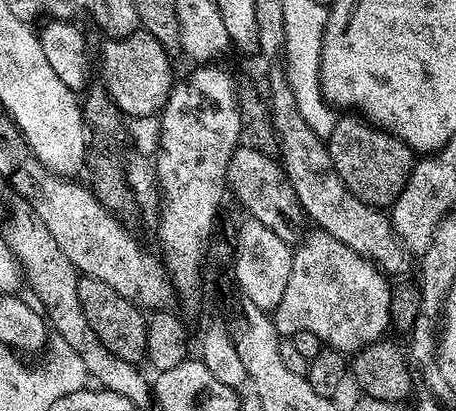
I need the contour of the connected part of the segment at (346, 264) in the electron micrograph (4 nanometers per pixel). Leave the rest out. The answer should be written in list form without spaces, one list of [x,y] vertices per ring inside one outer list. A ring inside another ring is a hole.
[[[313,228],[313,233],[305,239],[299,246],[295,246],[292,254],[292,266],[290,267],[290,283],[286,283],[286,295],[282,295],[282,303],[278,303],[278,307],[274,310],[274,320],[276,323],[276,331],[281,335],[293,335],[300,331],[310,331],[311,334],[318,335],[318,339],[327,345],[327,348],[336,349],[337,352],[345,355],[355,355],[361,349],[365,349],[367,345],[373,345],[376,341],[381,340],[385,336],[384,332],[389,332],[392,323],[392,294],[394,285],[391,285],[389,278],[383,269],[376,262],[364,257],[361,253],[347,246],[346,243],[339,241],[330,233],[324,232],[323,229]]]

